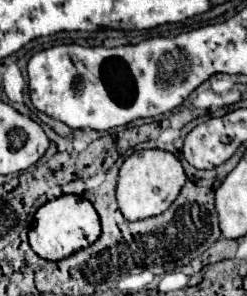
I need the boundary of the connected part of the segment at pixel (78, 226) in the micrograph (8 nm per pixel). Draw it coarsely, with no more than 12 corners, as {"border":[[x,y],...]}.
{"border":[[61,196],[35,212],[31,248],[61,260],[101,234],[93,204]]}

